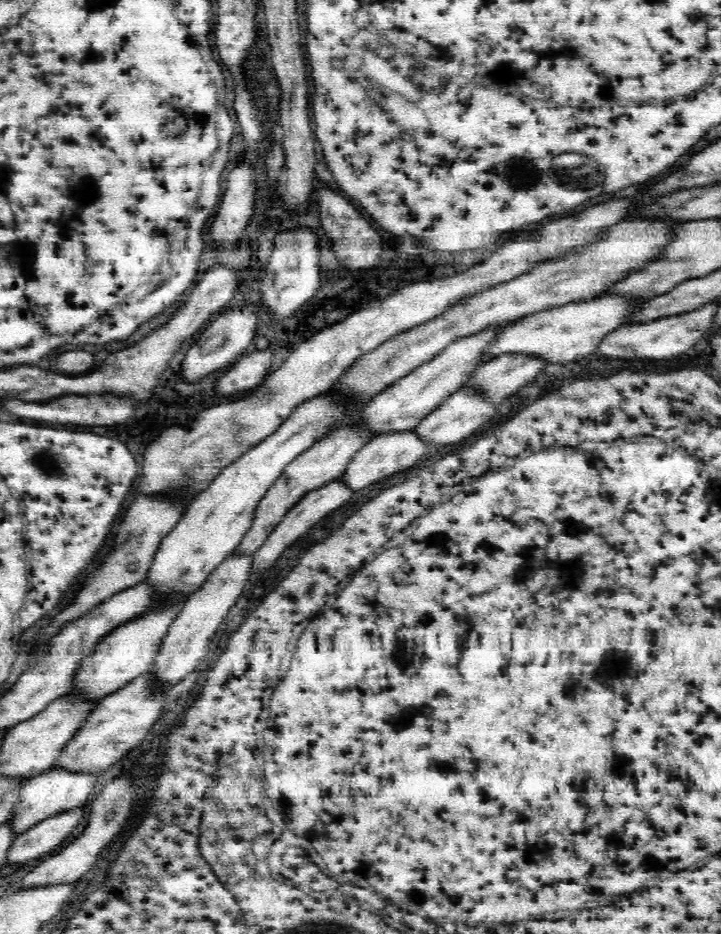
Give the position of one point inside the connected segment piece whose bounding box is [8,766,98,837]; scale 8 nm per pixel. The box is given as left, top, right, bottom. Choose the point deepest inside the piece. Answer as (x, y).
(54, 791)

